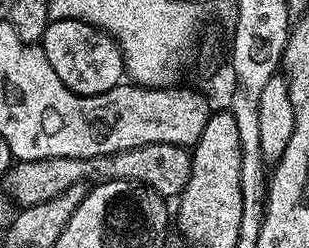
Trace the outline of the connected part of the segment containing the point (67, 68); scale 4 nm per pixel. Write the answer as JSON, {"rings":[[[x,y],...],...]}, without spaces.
{"rings":[[[52,20],[47,25],[41,47],[57,78],[61,78],[69,90],[82,96],[108,92],[124,79],[123,52],[119,49],[119,43],[109,32],[102,32],[92,24],[80,20]]]}

